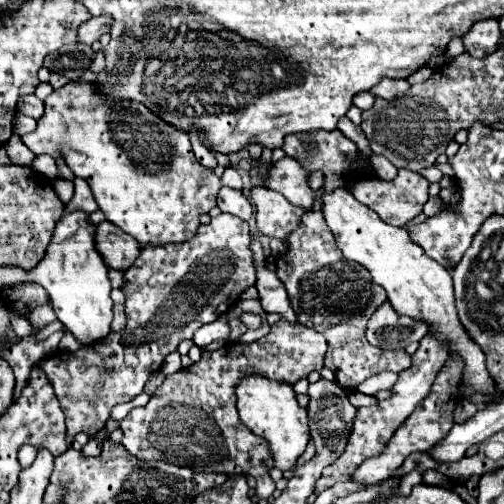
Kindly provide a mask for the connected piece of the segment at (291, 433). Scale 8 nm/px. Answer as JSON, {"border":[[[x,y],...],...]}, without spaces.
{"border":[[[245,374],[235,386],[235,394],[241,422],[257,436],[269,442],[275,466],[279,470],[295,466],[297,458],[305,452],[305,446],[309,444],[309,426],[307,412],[297,404],[297,394],[293,386],[287,382],[271,380],[261,374]]]}

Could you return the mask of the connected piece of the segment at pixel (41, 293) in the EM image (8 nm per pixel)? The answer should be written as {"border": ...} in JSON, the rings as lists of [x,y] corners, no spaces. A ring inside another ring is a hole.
{"border":[[[19,282],[13,286],[5,286],[1,290],[1,300],[15,314],[29,316],[33,308],[49,304],[49,294],[47,290],[43,290],[43,286],[35,282]]]}

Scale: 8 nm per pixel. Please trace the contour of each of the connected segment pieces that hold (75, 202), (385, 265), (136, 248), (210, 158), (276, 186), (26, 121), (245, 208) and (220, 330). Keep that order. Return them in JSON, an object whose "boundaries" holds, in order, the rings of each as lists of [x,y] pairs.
{"boundaries":[[[[75,178],[73,184],[75,184],[75,196],[73,196],[73,200],[65,206],[65,210],[67,210],[67,212],[71,212],[71,210],[85,210],[85,212],[89,212],[89,214],[95,212],[95,210],[97,210],[97,202],[95,202],[95,198],[93,198],[93,192],[91,192],[89,184],[87,184],[85,180],[81,180],[81,178]]],[[[335,188],[331,192],[323,192],[321,204],[323,204],[321,212],[325,216],[325,222],[329,230],[335,234],[337,246],[343,252],[343,256],[369,270],[373,282],[385,288],[391,306],[399,314],[425,320],[431,326],[431,330],[439,334],[439,338],[451,340],[451,350],[455,350],[465,360],[463,384],[471,386],[477,392],[491,394],[491,400],[495,400],[497,394],[493,390],[493,382],[485,368],[485,356],[481,348],[467,338],[457,318],[455,300],[453,300],[453,280],[449,270],[443,268],[433,258],[429,258],[425,250],[411,240],[407,226],[399,228],[383,222],[371,208],[361,204],[347,188]]],[[[103,220],[97,226],[95,238],[97,238],[97,250],[109,268],[127,270],[127,266],[131,266],[139,258],[141,244],[109,220]]],[[[194,128],[188,133],[196,160],[206,168],[213,169],[218,165],[214,155],[199,140],[199,134]]],[[[285,156],[271,168],[269,188],[283,194],[291,204],[311,208],[315,202],[315,190],[309,186],[309,170],[305,170],[295,158]]],[[[17,112],[17,114],[15,115],[15,120],[20,120],[18,122],[22,122],[21,123],[21,127],[20,127],[20,123],[16,122],[16,125],[14,126],[14,132],[16,132],[17,134],[19,134],[20,136],[27,134],[29,132],[32,132],[33,130],[35,130],[36,125],[37,125],[37,121],[29,116],[25,116],[24,114],[21,114],[21,112]]],[[[225,186],[219,190],[217,206],[221,208],[221,212],[227,212],[227,214],[233,214],[233,216],[239,216],[241,220],[249,220],[251,214],[253,214],[253,208],[251,208],[249,198],[245,198],[239,190],[225,188]]],[[[221,316],[221,318],[217,318],[215,322],[211,322],[211,324],[203,326],[203,328],[199,328],[199,330],[195,332],[193,342],[195,342],[197,346],[207,346],[207,344],[211,344],[211,342],[215,342],[215,340],[221,340],[221,338],[227,340],[229,334],[231,334],[229,320],[227,320],[225,316]]]]}

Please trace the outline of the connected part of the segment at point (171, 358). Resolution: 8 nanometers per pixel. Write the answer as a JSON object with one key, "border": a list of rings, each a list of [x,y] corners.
{"border":[[[175,352],[175,354],[170,353],[167,355],[165,362],[163,362],[163,366],[161,366],[161,372],[163,372],[163,376],[171,376],[181,368],[181,356]]]}

